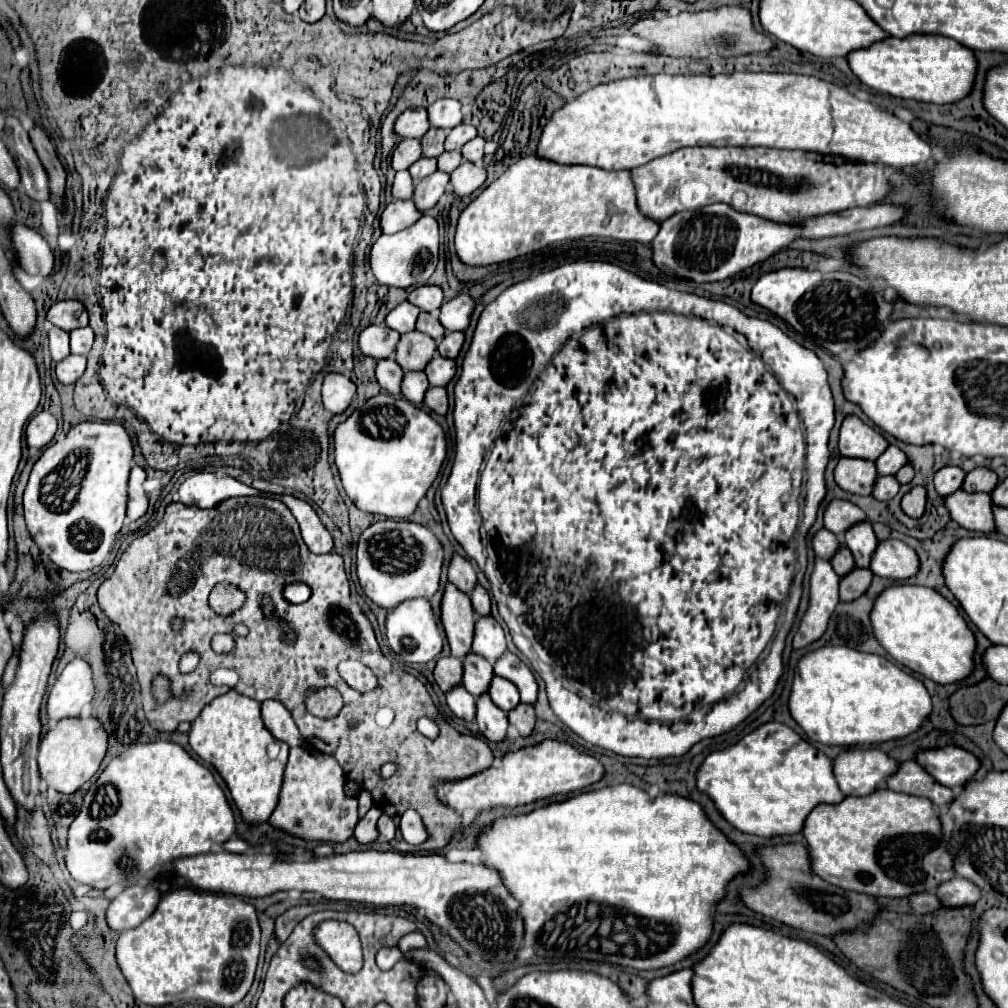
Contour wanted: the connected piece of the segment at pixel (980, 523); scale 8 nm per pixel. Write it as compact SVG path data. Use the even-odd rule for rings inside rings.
M953 493L945 497L945 505L961 527L979 533L997 533L993 517L993 499L987 493Z

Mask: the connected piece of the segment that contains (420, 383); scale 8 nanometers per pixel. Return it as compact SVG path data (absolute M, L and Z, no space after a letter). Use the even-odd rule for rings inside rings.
M405 373L401 393L411 403L423 403L425 391L429 389L429 381L425 373Z

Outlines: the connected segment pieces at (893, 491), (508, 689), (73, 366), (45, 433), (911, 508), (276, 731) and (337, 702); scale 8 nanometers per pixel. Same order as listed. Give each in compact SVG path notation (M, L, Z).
M879 477L879 481L875 483L875 489L873 489L873 497L879 501L893 499L899 493L899 487L901 485L895 477Z
M495 675L493 681L491 681L489 695L491 695L491 701L499 709L503 709L505 713L509 713L511 709L515 709L519 705L519 689L509 679L503 679L503 677Z
M67 355L63 361L57 363L55 375L63 385L75 383L83 375L85 363L87 363L87 359L83 355Z
M41 411L33 415L31 421L27 423L25 429L27 445L35 449L43 449L55 437L55 431L57 431L57 419L49 411Z
M913 487L911 491L907 491L901 499L901 509L905 511L905 515L909 515L911 519L919 519L925 513L925 503L927 503L927 489L925 487Z
M263 701L261 703L261 715L265 727L271 731L271 735L285 743L303 743L303 737L291 717L291 713L281 705L279 701Z
M321 689L307 701L307 709L321 719L337 717L341 707L343 707L343 699L339 697L337 689Z

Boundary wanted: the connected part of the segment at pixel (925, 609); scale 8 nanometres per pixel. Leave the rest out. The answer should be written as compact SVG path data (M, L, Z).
M893 585L885 589L871 611L871 625L877 641L897 663L939 685L959 683L975 669L975 635L957 607L935 589L921 585Z

